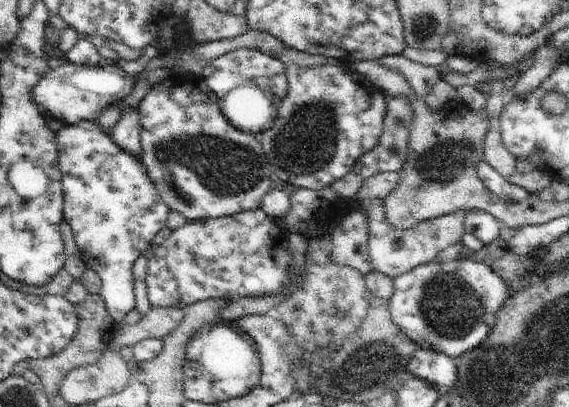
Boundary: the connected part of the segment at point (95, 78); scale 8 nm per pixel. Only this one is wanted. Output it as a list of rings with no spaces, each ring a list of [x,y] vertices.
[[[67,60],[59,68],[50,69],[42,76],[31,91],[31,98],[40,114],[62,119],[65,125],[73,125],[82,120],[96,121],[106,107],[133,92],[135,79],[115,63],[105,67],[100,64],[92,67],[76,65]]]

